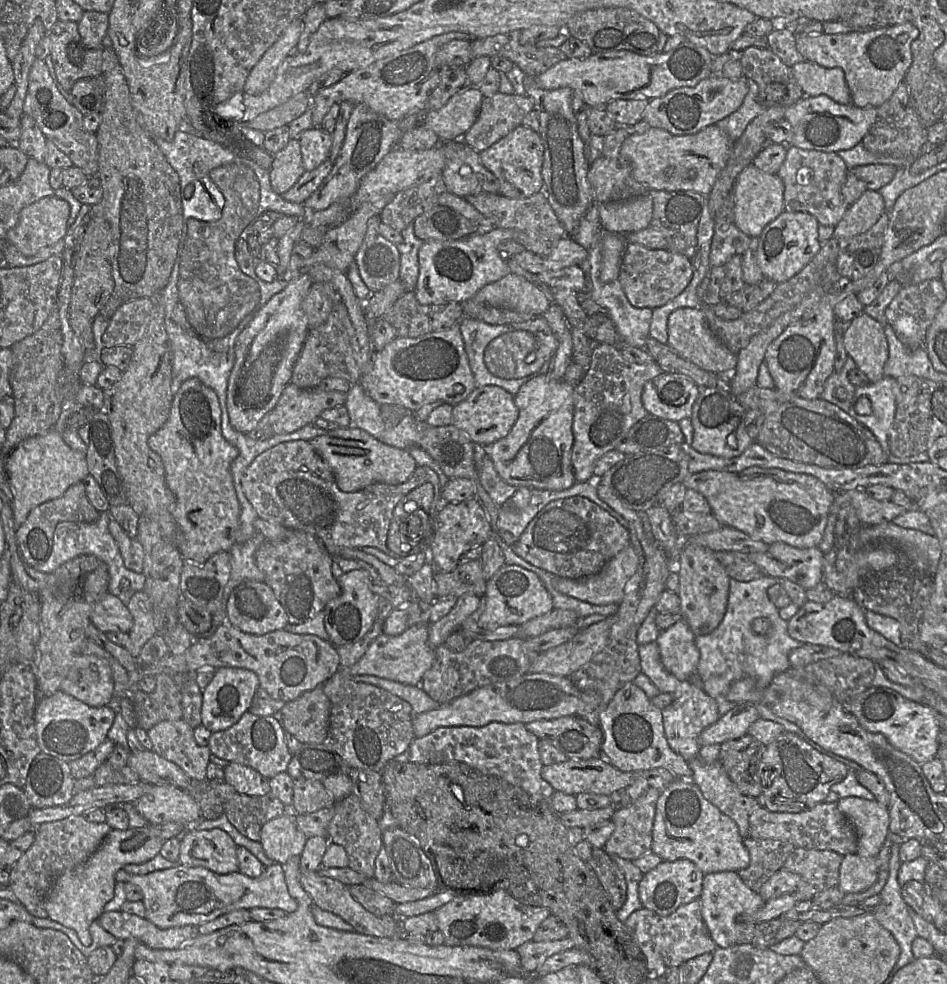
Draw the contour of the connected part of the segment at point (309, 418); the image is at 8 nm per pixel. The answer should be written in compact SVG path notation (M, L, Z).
M289 383L275 408L269 412L274 435L289 434L312 424L320 414L345 405L347 394L321 389L303 389Z

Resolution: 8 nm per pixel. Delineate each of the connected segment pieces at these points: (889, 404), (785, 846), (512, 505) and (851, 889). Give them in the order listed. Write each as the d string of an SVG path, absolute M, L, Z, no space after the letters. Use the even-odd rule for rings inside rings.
M884 375L881 380L868 386L856 387L848 414L874 434L888 455L889 463L909 464L930 461L927 452L908 457L896 457L890 451L889 434L896 413L895 384L895 378ZM863 396L871 401L872 414L870 415L860 415L855 411L856 401Z
M743 839L750 856L747 868L737 872L738 876L752 891L758 893L762 885L784 865L795 846L789 842L772 839Z
M594 480L586 482L576 482L570 488L565 490L540 490L529 487L519 487L514 494L507 499L500 507L497 520L497 533L493 533L493 538L496 540L500 548L502 549L505 557L505 565L519 565L525 569L529 569L531 572L536 571L537 567L533 566L523 558L519 557L512 549L511 545L515 544L518 538L526 530L529 523L535 518L535 516L550 502L565 499L573 496L586 497L592 502L596 503L602 509L606 510L611 516L613 516L623 527L629 531L629 522L618 512L616 512L607 503L601 500L597 494L597 487Z
M847 854L840 865L838 887L846 894L865 891L877 881L878 872L877 856Z

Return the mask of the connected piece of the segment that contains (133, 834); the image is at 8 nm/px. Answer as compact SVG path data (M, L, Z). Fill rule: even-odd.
M154 825L127 830L112 829L85 863L56 879L45 899L48 918L74 930L82 944L89 946L92 943L89 927L114 897L116 873L127 864L142 864L153 859L160 853L164 842Z

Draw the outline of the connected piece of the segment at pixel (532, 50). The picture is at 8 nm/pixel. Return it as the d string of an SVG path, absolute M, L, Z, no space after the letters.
M521 30L497 34L471 41L472 59L480 56L505 57L518 66L527 76L537 77L560 61L567 59L558 47L538 48L522 45L519 41Z

